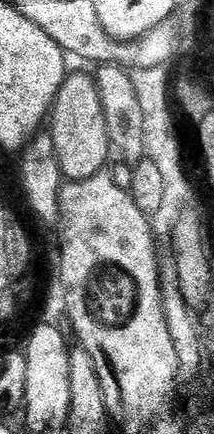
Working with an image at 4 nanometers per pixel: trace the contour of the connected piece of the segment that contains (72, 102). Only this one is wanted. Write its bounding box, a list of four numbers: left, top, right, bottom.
[50,75,112,182]

